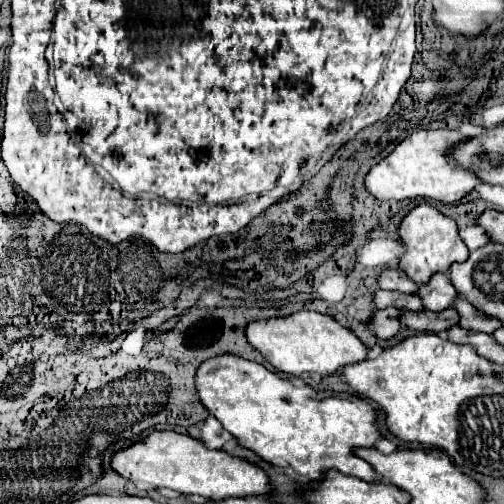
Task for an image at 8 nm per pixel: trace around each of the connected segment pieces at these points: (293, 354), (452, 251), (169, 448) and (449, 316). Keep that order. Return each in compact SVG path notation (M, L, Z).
M297 311L287 317L271 317L251 321L245 327L247 343L257 349L273 367L299 377L301 373L337 373L347 363L365 359L365 345L333 317L317 311Z
M429 203L415 205L403 217L403 221L399 223L399 239L401 239L403 247L405 247L405 253L401 255L401 259L397 263L397 269L403 271L403 273L407 273L407 277L413 279L417 285L427 283L427 279L435 271L445 273L451 263L455 263L455 261L461 263L469 255L467 245L461 241L461 237L457 233L455 221L449 219L447 215L443 215L441 211L437 211Z
M153 431L145 439L113 453L111 467L125 479L151 487L167 487L179 493L195 493L207 499L265 495L271 491L267 475L225 451L207 449L201 441L175 431Z
M453 307L445 309L445 311L403 311L399 317L401 325L413 329L413 331L421 331L421 333L437 333L437 331L445 331L447 327L457 323L457 311Z

